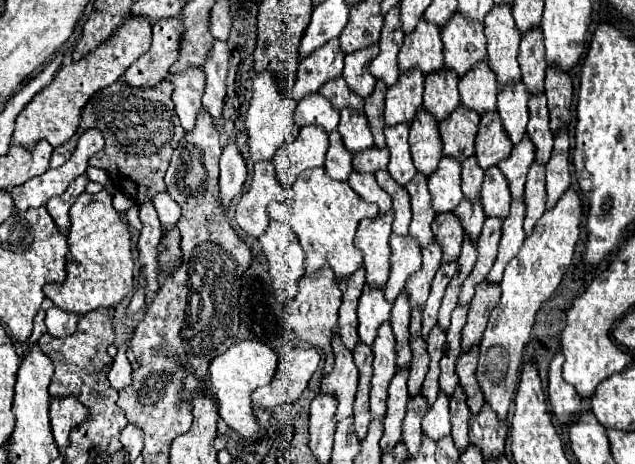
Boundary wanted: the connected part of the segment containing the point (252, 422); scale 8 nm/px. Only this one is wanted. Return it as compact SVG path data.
M261 341L233 343L233 347L229 347L223 355L211 361L209 381L213 387L215 399L219 403L219 415L239 435L253 437L259 431L259 423L251 407L251 393L261 385L269 385L275 375L275 369L277 369L277 355L271 347L267 347Z

